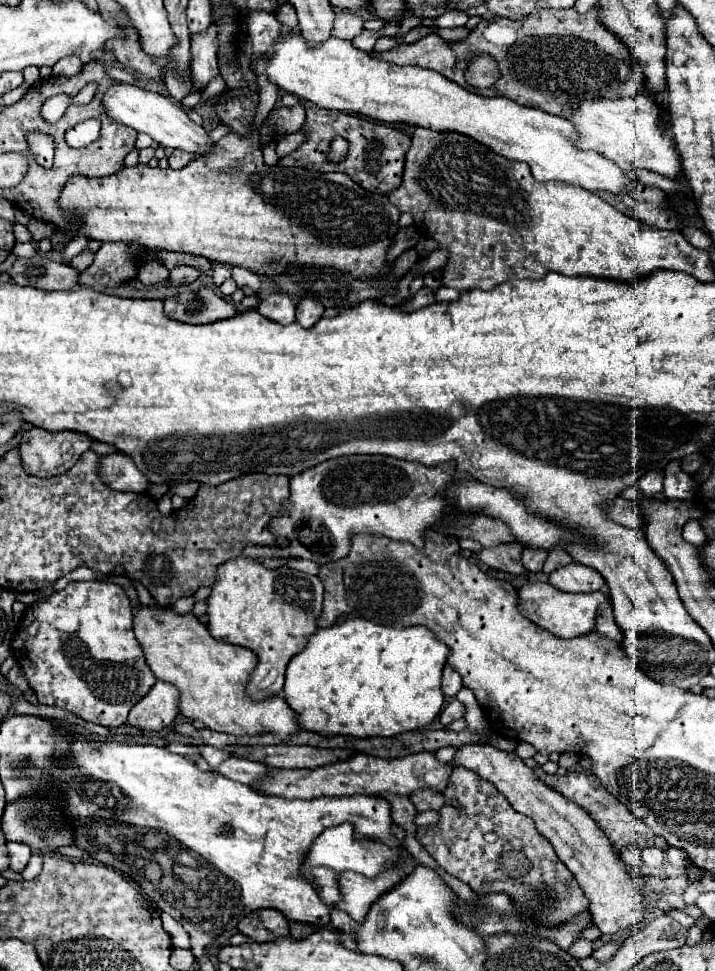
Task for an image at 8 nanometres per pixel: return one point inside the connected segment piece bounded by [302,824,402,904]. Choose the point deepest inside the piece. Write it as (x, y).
(336, 850)

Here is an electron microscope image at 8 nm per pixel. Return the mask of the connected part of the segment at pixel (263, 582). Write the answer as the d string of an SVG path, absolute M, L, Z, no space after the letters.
M246 556L220 566L208 598L208 630L216 640L250 648L258 656L258 666L246 686L246 694L252 700L260 702L282 692L290 658L302 652L308 638L318 630L316 620L322 614L322 592L318 576L290 570L288 566L274 572Z

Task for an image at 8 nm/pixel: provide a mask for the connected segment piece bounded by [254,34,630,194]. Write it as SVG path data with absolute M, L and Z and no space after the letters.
M300 34L282 36L274 44L274 56L260 58L254 72L268 76L278 88L320 108L360 114L386 124L408 124L434 132L446 130L466 134L492 148L492 152L502 154L506 160L528 164L538 182L558 180L576 184L584 190L608 190L612 194L624 190L630 182L614 162L608 162L592 150L578 150L574 146L576 132L562 116L544 114L508 98L484 98L456 86L456 82L448 82L448 78L432 70L396 66L374 58L354 48L348 40L332 36L318 48L308 48Z

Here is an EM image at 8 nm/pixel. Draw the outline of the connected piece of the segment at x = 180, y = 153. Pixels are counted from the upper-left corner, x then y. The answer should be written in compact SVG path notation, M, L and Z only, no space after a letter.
M172 150L170 154L168 154L168 164L170 164L170 168L184 168L186 164L190 164L194 160L194 156L192 154L188 154L188 152L184 152L184 150Z

